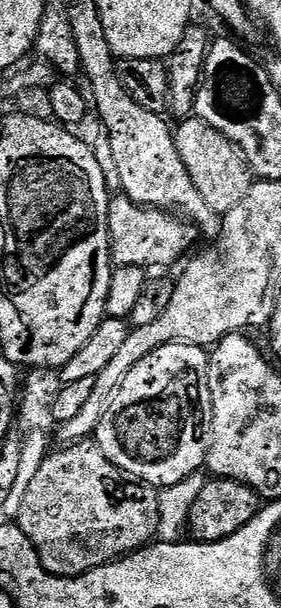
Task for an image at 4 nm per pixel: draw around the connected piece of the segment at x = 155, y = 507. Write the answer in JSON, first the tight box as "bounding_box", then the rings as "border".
{"bounding_box":[19,442,161,576],"border":[[[73,442],[61,446],[58,452],[50,451],[36,471],[23,502],[19,523],[37,547],[45,569],[56,576],[80,576],[83,572],[90,572],[93,568],[110,564],[138,548],[146,547],[158,535],[161,527],[161,492],[154,485],[115,466],[100,443]]]}

